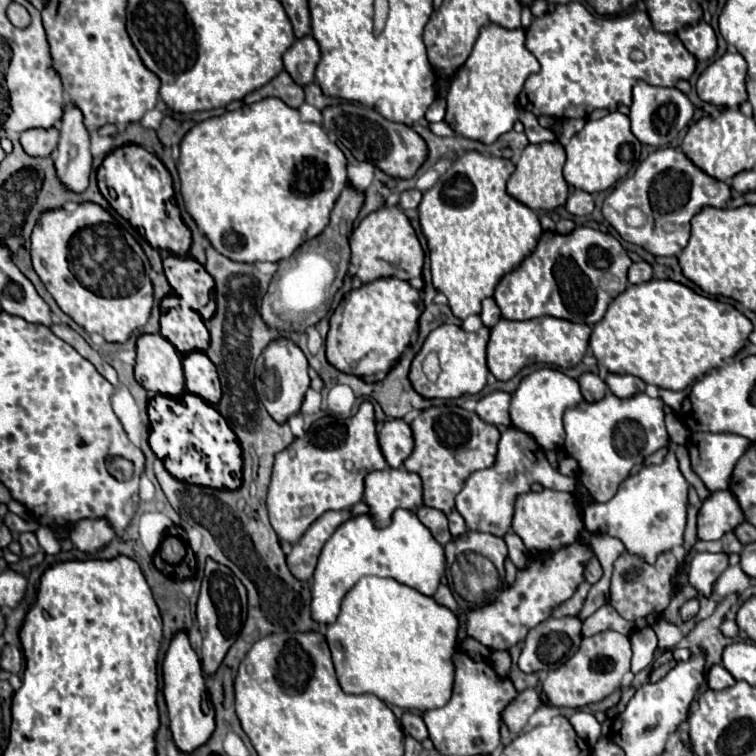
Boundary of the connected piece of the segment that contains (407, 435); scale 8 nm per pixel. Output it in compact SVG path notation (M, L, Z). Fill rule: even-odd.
M404 419L386 421L380 429L378 441L390 467L400 467L414 449L412 429L410 423L406 423Z

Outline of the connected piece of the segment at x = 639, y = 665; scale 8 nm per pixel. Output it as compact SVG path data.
M644 627L644 629L636 629L634 635L630 637L632 641L632 673L638 673L640 669L648 667L654 659L654 651L658 647L658 639L652 627Z

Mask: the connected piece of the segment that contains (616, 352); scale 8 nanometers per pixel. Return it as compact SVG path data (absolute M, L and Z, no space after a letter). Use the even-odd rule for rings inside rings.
M652 279L630 285L610 303L604 319L592 329L590 347L598 363L612 373L636 375L644 383L680 391L734 357L752 329L750 319L734 305L698 295L670 279Z

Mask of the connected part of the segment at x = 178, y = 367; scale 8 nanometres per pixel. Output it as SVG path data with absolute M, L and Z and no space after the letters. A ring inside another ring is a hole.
M142 335L138 339L138 359L134 365L136 381L146 389L166 397L184 395L186 381L182 357L162 335Z

